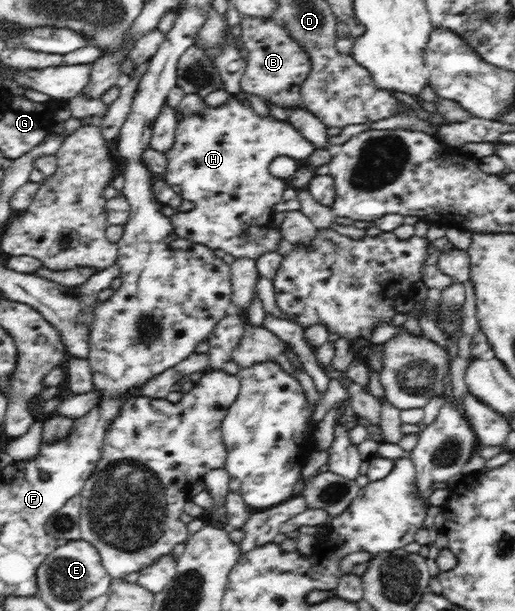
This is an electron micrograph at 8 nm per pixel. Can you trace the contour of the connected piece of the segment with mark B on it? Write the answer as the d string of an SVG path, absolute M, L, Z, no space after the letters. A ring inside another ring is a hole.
M241 17L241 40L248 52L245 74L240 80L241 90L257 94L265 104L281 106L285 110L305 108L300 95L301 83L308 77L311 61L306 50L288 35L286 29L271 18Z

